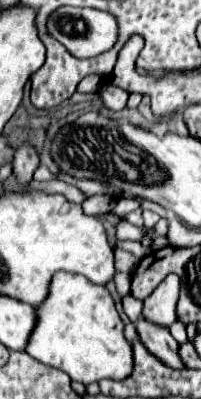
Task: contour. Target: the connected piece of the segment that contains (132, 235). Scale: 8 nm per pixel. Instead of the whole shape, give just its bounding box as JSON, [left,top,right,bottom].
[116,220,146,240]

